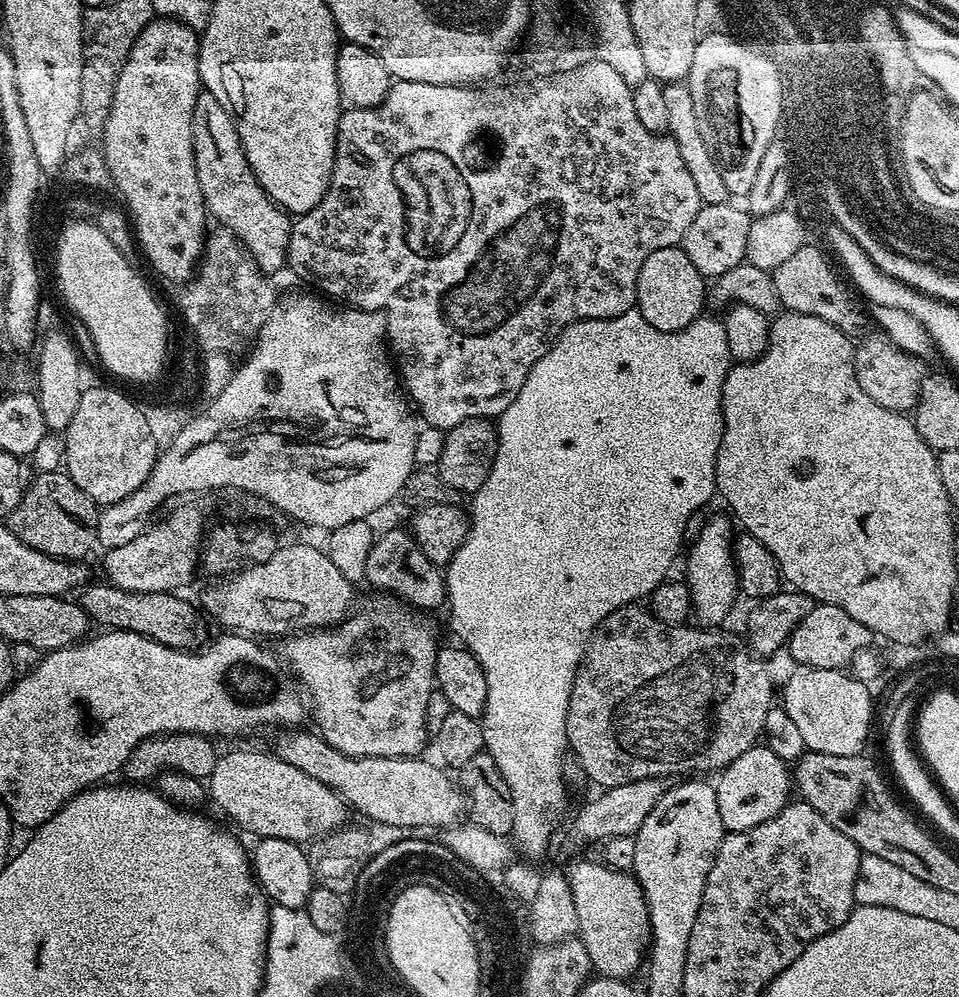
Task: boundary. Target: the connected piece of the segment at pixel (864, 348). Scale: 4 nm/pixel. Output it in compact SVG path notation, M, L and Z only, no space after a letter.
M875 334L868 336L861 344L855 345L852 354L854 374L858 378L858 386L866 390L869 398L874 398L878 406L886 406L891 412L911 413L918 402L918 394L926 375L925 361L919 356L912 356L893 344L887 336Z

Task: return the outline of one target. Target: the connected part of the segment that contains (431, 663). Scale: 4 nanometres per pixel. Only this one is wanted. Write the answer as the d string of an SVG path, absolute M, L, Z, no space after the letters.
M376 594L372 604L345 616L338 626L297 632L281 643L279 655L306 693L310 720L334 750L358 759L419 757L423 753L424 743L430 740L426 702L436 683L438 651L436 632L424 616L395 596Z

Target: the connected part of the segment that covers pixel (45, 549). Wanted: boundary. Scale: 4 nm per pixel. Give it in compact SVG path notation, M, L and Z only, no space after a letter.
M67 471L44 472L24 490L22 502L6 518L12 533L26 546L62 560L83 561L84 555L98 544L96 531L101 509L69 478Z

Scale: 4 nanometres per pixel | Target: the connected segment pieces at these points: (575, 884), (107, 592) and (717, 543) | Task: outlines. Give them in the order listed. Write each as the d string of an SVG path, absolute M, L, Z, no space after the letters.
M580 860L572 869L567 869L568 885L570 886L570 894L574 898L574 911L578 914L578 938L586 946L586 954L590 954L590 962L593 969L600 976L608 976L611 980L628 980L636 971L641 971L642 961L646 956L646 945L650 940L648 931L648 903L644 897L644 891L640 889L640 883L637 882L635 875L631 871L619 872L616 868L607 868L604 864L595 864L592 860Z
M89 582L78 592L82 610L86 610L97 625L104 624L100 626L108 630L137 632L171 648L185 650L199 649L209 639L209 621L205 613L195 603L192 605L190 601L183 600L180 597L183 595L176 592L127 592L107 582L99 583Z
M724 516L712 517L701 528L686 560L684 580L691 592L695 621L701 627L719 627L719 623L729 614L736 596L738 597L739 584L732 558L734 531L732 532L731 519Z

